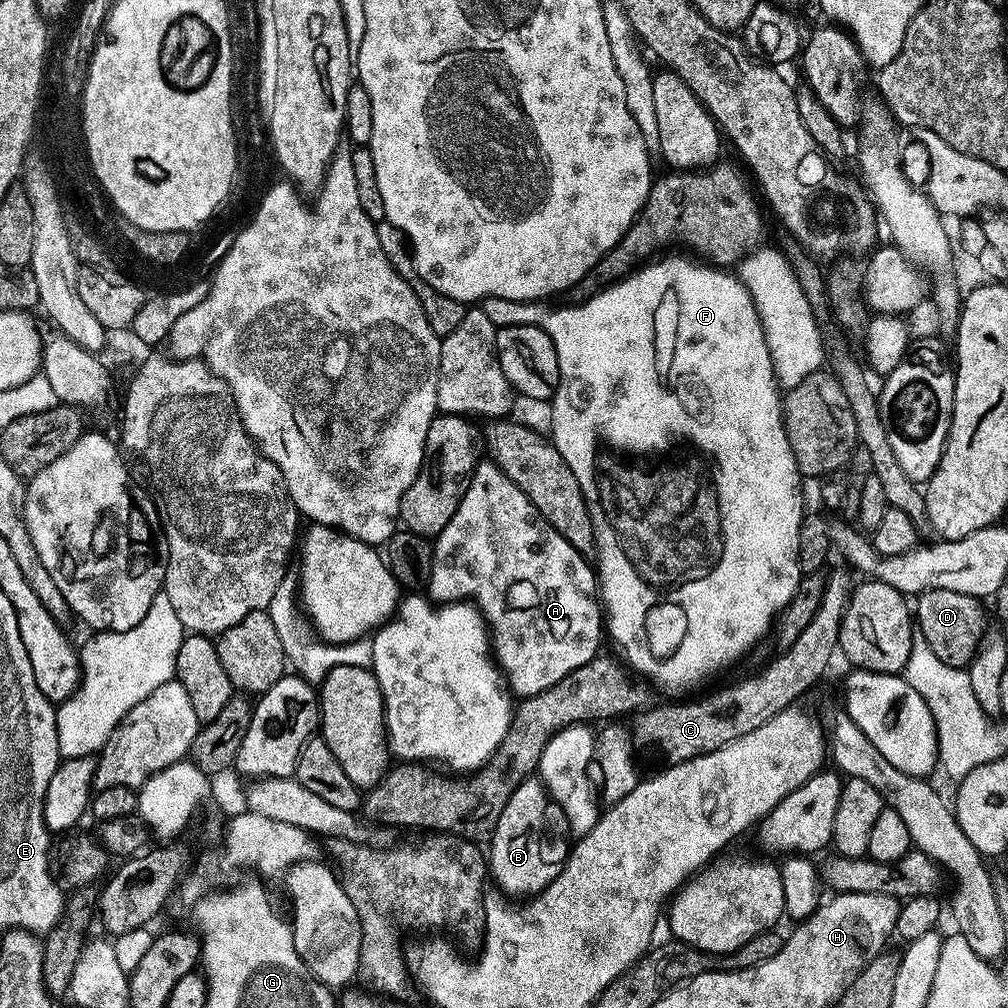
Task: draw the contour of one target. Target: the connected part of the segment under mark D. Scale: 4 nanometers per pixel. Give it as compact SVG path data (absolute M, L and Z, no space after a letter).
M938 589L919 597L920 605L915 605L914 616L918 621L919 635L924 637L930 649L944 663L951 667L967 669L976 657L985 637L984 608L979 599Z

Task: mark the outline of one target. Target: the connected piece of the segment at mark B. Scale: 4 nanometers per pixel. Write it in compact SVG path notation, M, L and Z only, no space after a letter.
M538 778L522 782L514 790L514 798L506 802L502 818L490 841L490 876L496 879L501 893L508 898L535 898L562 874L570 855L570 833L564 811L552 801L552 796Z

